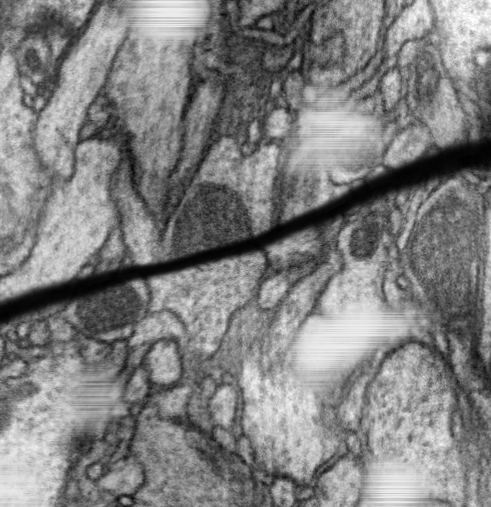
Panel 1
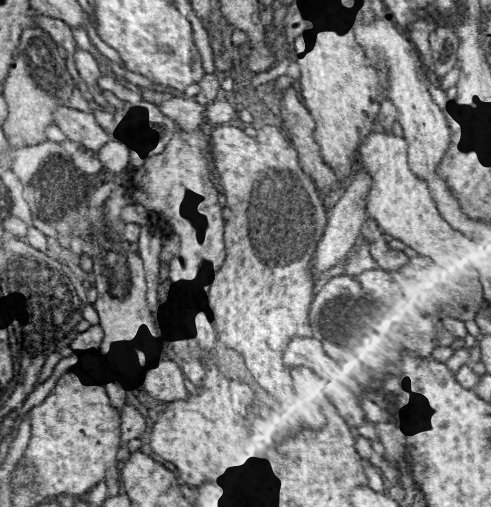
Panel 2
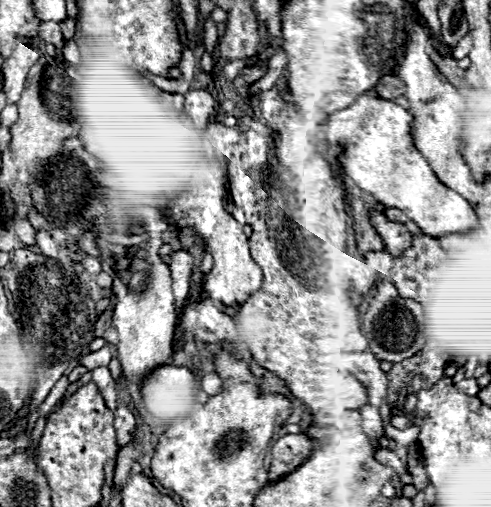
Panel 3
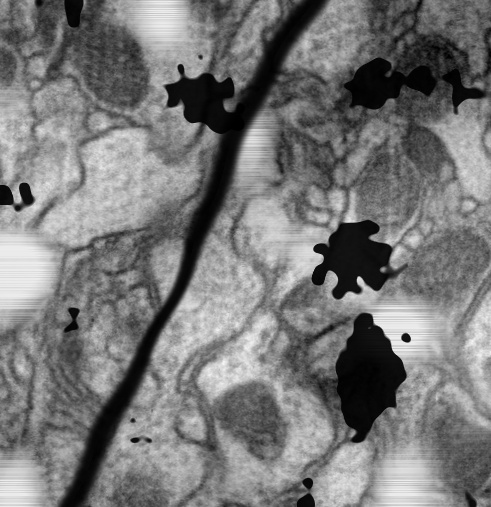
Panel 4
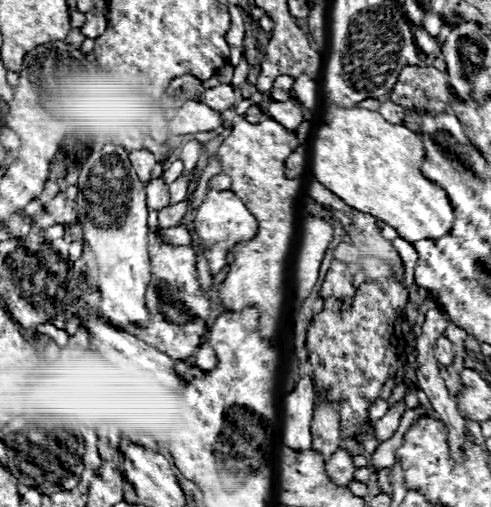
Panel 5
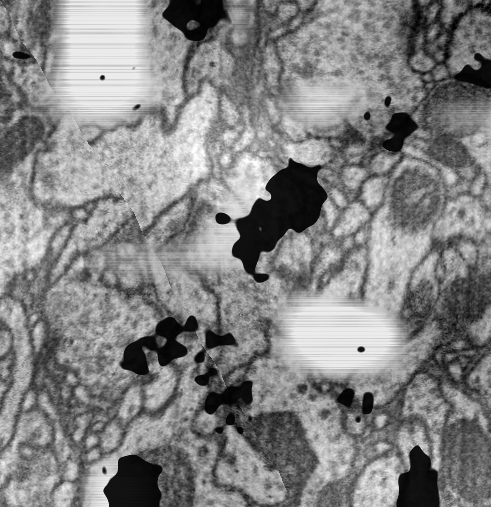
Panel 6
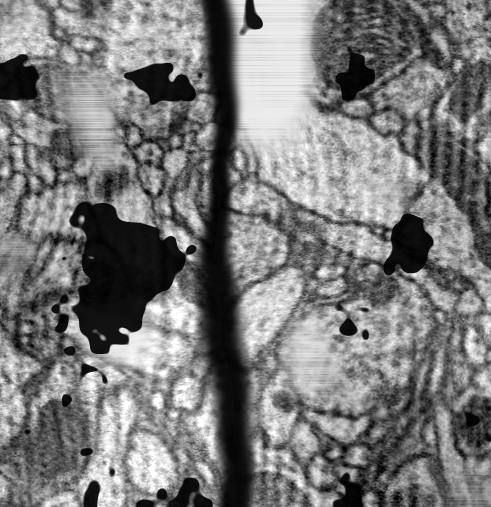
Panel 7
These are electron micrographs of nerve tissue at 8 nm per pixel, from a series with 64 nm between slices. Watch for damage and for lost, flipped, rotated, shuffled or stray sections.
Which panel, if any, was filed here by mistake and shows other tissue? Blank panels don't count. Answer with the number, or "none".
none

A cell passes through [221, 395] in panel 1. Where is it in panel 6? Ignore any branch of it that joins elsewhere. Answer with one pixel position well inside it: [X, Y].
[206, 420]

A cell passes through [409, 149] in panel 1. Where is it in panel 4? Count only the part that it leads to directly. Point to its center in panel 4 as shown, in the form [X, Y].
[372, 135]

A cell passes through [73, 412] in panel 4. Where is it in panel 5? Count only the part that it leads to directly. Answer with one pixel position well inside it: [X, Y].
[387, 426]

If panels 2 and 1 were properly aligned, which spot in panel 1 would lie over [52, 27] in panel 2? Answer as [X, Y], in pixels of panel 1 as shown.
[414, 49]

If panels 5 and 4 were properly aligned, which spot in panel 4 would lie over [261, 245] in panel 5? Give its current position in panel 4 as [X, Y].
[234, 252]

